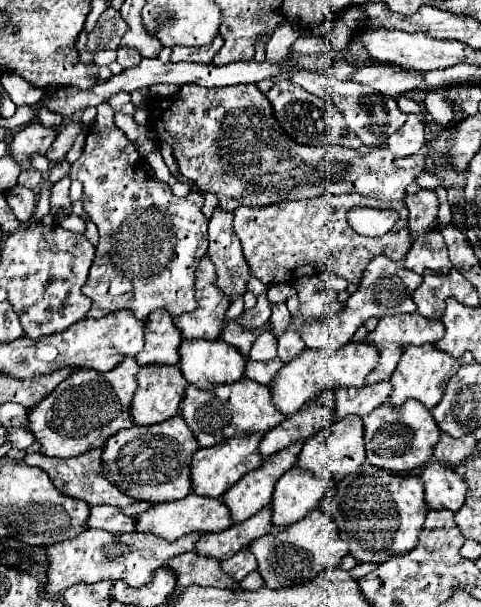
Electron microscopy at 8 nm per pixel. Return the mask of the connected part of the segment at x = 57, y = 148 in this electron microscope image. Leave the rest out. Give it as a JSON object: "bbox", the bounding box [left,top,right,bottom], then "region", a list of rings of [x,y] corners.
{"bbox":[47,123,83,163],"region":[[[69,123],[69,125],[63,125],[63,127],[59,129],[57,139],[55,139],[53,145],[47,149],[47,157],[49,157],[51,163],[59,163],[59,161],[65,159],[67,151],[73,147],[75,135],[79,133],[81,127],[83,127],[83,125],[71,125],[71,123]]]}

